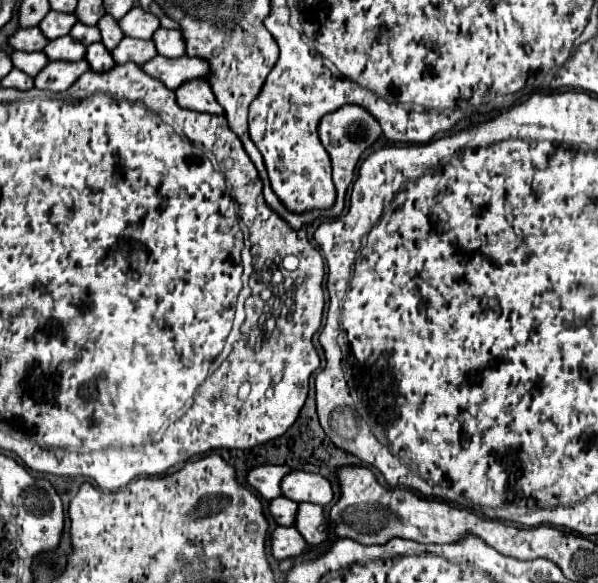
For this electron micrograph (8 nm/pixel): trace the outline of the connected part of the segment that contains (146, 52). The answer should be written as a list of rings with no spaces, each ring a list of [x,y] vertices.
[[[123,37],[123,41],[111,51],[115,63],[133,61],[137,65],[143,65],[145,61],[153,59],[157,55],[153,41],[139,41],[133,37]]]

